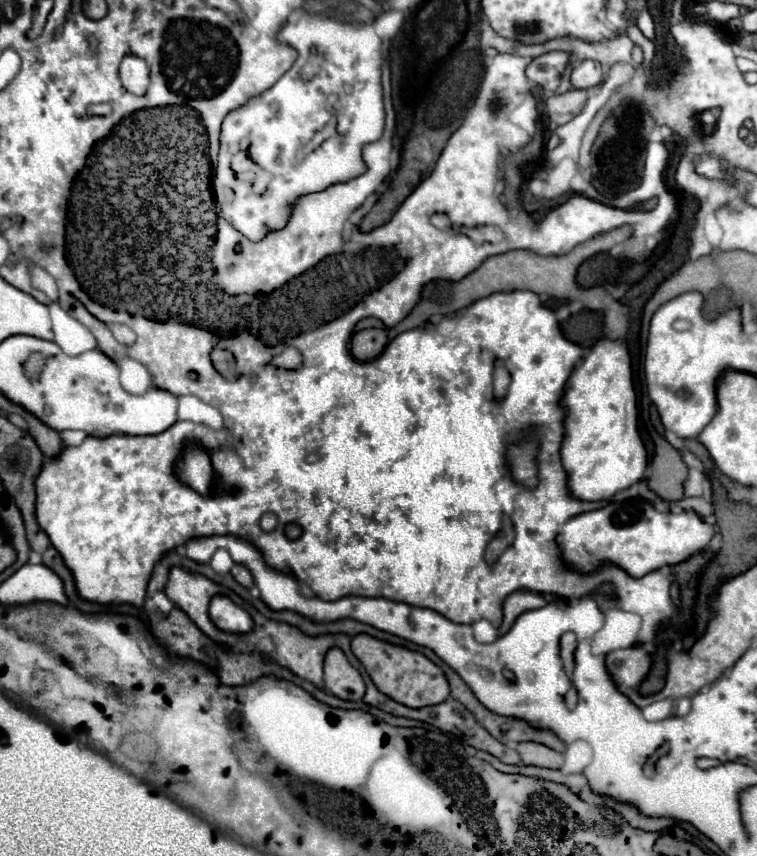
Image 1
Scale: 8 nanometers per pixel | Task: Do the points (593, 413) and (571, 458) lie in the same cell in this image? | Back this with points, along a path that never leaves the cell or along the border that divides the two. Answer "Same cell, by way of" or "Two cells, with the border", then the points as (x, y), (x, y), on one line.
Same cell, by way of (584, 435)

